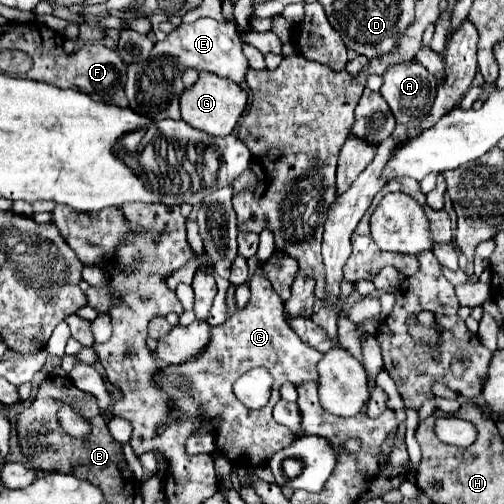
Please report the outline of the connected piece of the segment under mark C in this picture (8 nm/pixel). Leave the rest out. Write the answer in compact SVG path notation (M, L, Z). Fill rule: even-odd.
M261 264L253 274L253 278L249 280L249 288L251 288L249 304L241 312L235 312L223 324L211 328L211 342L205 348L205 352L197 356L193 362L161 370L161 374L157 374L157 384L163 386L163 390L167 390L171 398L171 408L175 412L181 410L185 416L195 418L199 416L199 410L205 410L209 420L219 416L221 422L215 432L217 452L227 456L231 464L257 468L265 466L277 450L289 446L295 440L295 434L287 426L277 424L271 414L275 402L281 400L279 396L281 384L289 380L297 386L299 382L305 380L317 380L317 362L321 356L319 354L315 356L313 348L303 346L303 340L285 320L283 302L273 290L273 286L269 286L269 280L263 278ZM257 366L267 368L275 382L271 402L261 410L251 410L235 398L233 382L241 374Z

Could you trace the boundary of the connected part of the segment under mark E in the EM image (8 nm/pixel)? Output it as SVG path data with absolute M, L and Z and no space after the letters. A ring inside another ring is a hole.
M199 18L193 24L177 26L167 40L157 42L149 54L149 58L141 66L127 66L127 86L125 94L129 106L147 118L179 120L179 94L183 90L181 72L191 66L195 70L209 70L219 74L221 78L229 78L237 84L245 82L245 72L249 70L249 62L241 50L243 42L237 34L233 22L217 22L213 18Z

